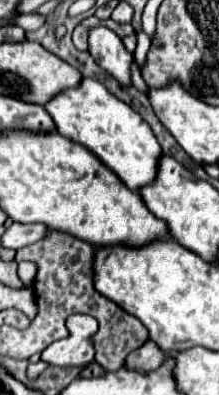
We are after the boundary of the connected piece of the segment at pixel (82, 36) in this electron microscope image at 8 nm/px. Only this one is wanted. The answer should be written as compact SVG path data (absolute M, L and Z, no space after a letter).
M93 16L93 18L87 18L83 24L79 24L79 26L75 28L75 32L73 32L73 44L75 44L77 50L87 50L87 30L89 30L91 26L97 26L97 24L101 24L101 20L97 20L97 18Z

